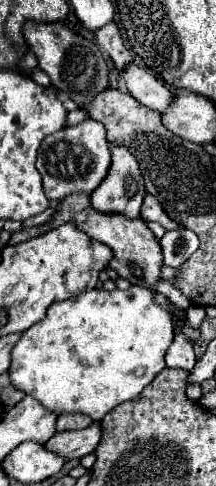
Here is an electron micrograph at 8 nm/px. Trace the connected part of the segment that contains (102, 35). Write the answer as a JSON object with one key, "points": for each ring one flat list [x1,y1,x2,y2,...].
{"points":[[108,22,106,26,102,26,102,28,96,30,96,42,112,56,112,60,118,66,118,70,122,70,132,60,130,52,124,48,122,36,120,36,118,26,114,22]]}

